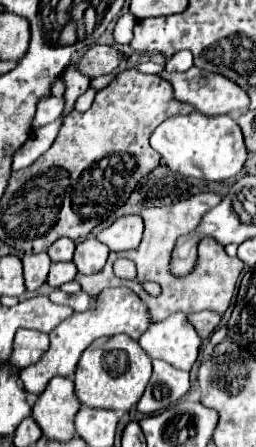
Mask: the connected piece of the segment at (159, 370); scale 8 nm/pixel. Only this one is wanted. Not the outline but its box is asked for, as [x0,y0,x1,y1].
[136,360,190,414]

